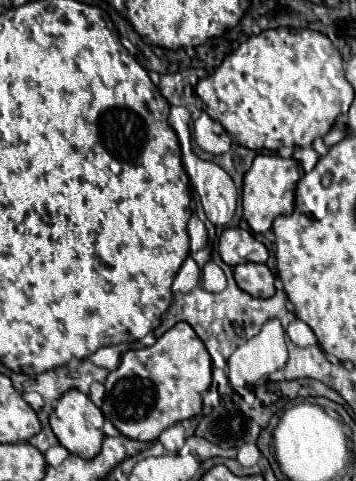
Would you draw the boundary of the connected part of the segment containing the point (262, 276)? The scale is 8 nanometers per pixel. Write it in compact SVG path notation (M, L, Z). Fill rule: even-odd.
M238 264L234 268L236 284L256 298L268 298L274 294L274 274L268 270L266 264Z

